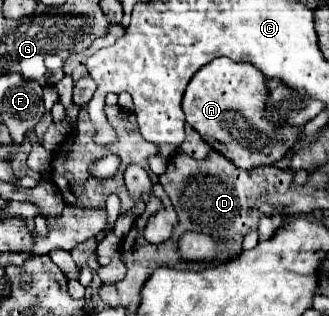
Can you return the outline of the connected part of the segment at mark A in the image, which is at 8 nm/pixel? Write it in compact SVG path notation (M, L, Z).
M220 56L192 76L182 98L182 110L186 114L186 122L202 136L204 142L228 156L238 168L250 170L254 166L274 164L280 160L296 144L300 130L296 126L270 126L270 122L262 118L266 90L266 78L262 78L254 66Z

